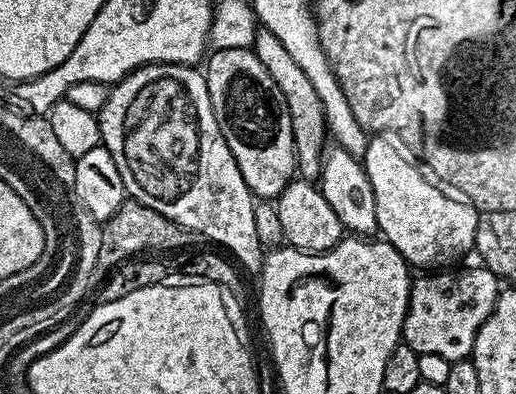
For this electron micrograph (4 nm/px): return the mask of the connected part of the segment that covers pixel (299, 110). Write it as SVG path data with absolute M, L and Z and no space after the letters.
M259 30L255 34L252 49L260 57L264 69L268 69L268 73L272 73L272 81L276 81L280 93L286 98L286 108L292 121L297 170L306 177L317 176L322 170L322 157L328 143L328 128L322 112L322 103L316 97L316 89L312 89L312 81L308 81L304 69L300 69L296 65L296 61L292 61L292 57L288 57L288 49L284 49L284 45L280 45L278 38L270 31Z

